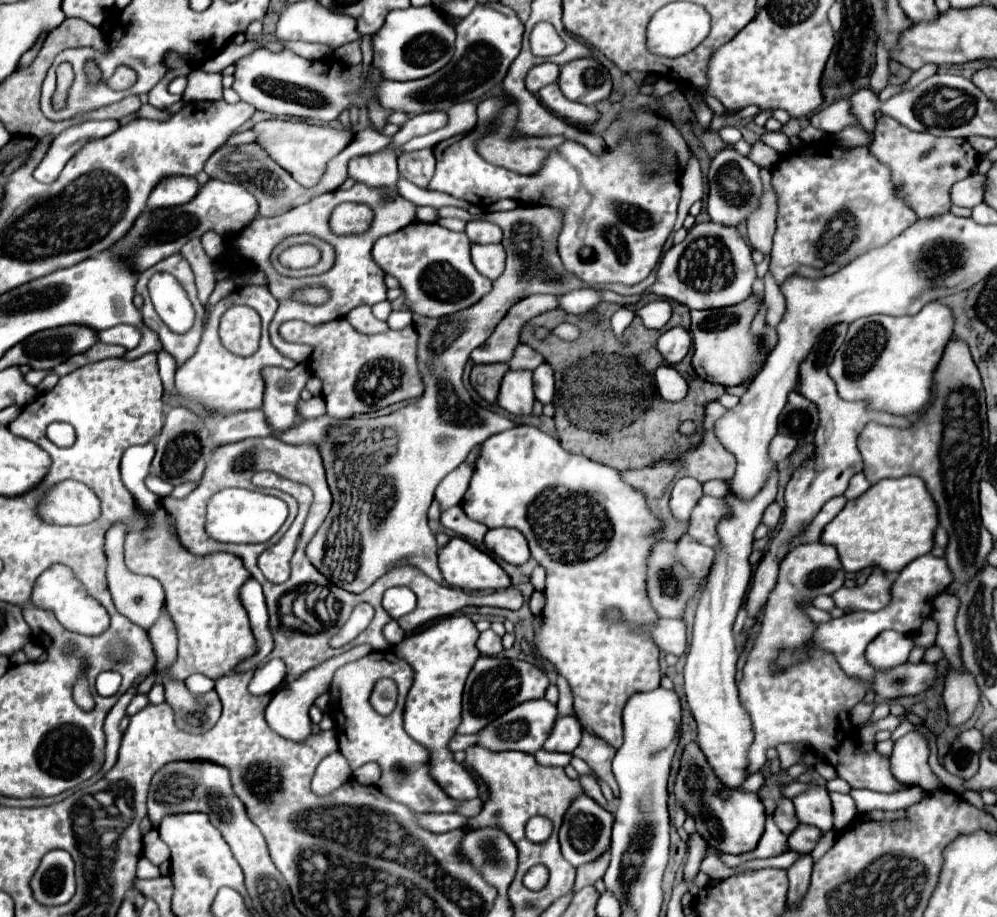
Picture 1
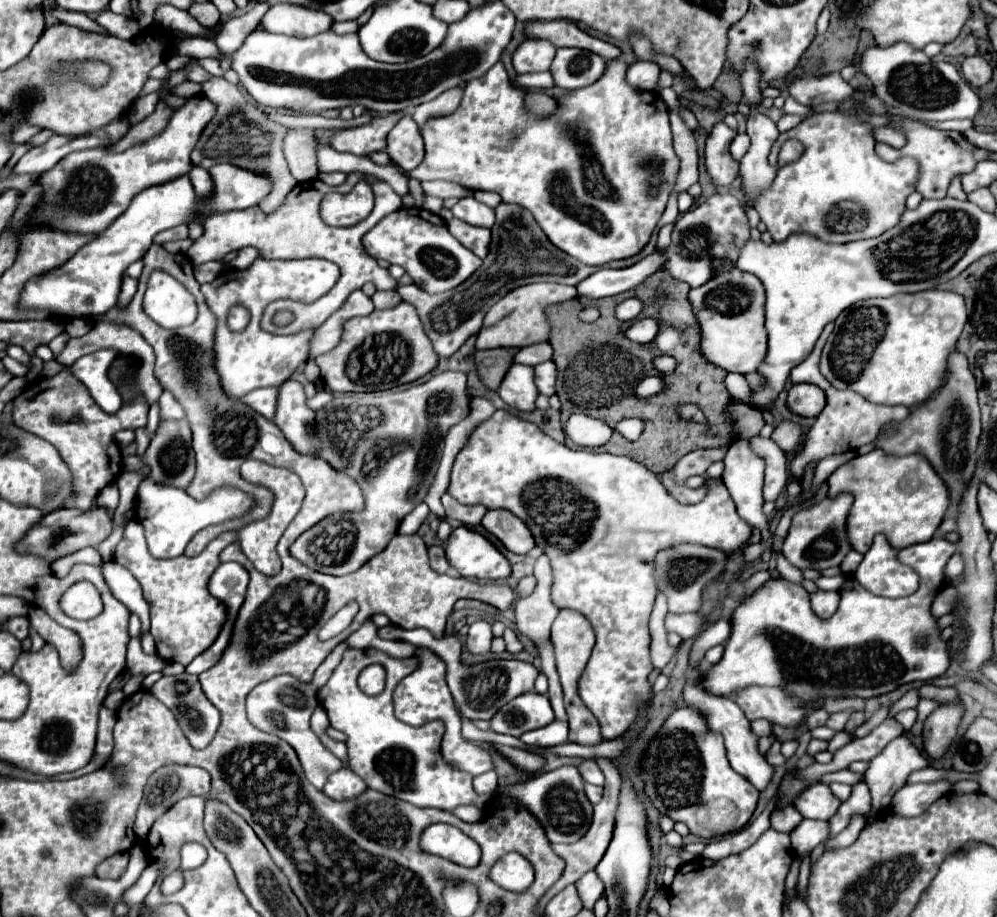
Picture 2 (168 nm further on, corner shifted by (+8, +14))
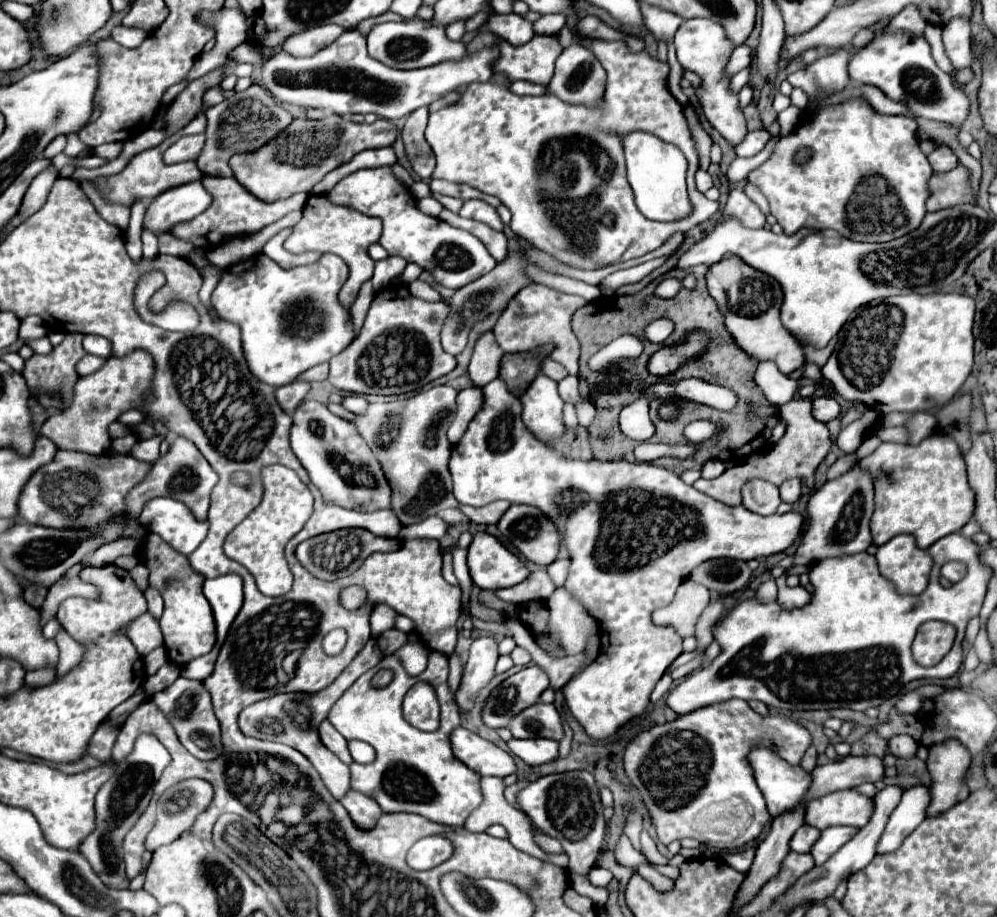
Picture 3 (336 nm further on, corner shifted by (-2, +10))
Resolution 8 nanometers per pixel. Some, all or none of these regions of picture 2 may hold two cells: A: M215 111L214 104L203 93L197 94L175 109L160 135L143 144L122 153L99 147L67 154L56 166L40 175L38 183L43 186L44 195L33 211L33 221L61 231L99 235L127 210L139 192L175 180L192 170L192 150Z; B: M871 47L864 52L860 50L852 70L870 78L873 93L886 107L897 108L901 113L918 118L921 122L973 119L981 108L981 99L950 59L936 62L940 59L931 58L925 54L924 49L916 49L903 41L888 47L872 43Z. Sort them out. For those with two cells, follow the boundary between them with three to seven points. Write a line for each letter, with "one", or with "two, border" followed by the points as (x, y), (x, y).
A: one
B: one

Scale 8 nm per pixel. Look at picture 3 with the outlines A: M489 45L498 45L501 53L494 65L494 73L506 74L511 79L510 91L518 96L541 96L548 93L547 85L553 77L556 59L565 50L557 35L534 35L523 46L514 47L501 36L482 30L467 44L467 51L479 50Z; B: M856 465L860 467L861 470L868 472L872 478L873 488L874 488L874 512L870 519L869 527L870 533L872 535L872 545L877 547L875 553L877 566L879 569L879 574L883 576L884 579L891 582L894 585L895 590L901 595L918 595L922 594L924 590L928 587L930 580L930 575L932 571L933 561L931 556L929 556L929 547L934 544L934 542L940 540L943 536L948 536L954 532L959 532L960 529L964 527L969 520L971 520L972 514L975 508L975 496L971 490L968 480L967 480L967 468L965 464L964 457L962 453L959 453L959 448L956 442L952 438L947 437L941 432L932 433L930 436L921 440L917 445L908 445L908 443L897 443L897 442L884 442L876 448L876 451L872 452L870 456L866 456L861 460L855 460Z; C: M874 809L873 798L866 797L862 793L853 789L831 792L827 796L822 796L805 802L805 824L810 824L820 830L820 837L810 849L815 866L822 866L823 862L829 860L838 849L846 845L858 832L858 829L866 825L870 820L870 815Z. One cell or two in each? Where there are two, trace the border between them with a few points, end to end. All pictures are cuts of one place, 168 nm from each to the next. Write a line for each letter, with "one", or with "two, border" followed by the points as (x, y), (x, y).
A: two, border (511, 82), (515, 79), (527, 79), (546, 85)
B: two, border (877, 547), (898, 533), (909, 533), (920, 548), (927, 550)
C: two, border (857, 829), (850, 825), (839, 824), (830, 825), (820, 830)

